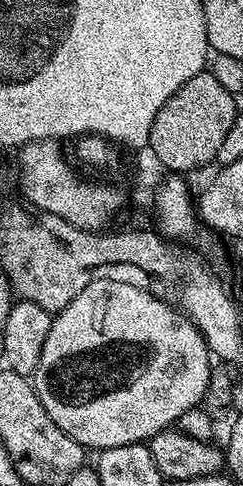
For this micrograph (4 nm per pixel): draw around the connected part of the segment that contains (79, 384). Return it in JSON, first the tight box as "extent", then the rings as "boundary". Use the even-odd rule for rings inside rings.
{"extent":[31,280,211,452],"boundary":[[[95,280],[87,284],[87,288],[83,288],[83,292],[79,292],[79,296],[75,296],[75,300],[71,300],[71,304],[67,304],[67,308],[63,308],[54,317],[51,332],[47,332],[47,340],[43,343],[43,356],[39,356],[37,371],[31,375],[31,381],[43,408],[47,408],[47,416],[51,416],[51,420],[55,420],[55,424],[59,424],[59,428],[63,428],[63,432],[67,432],[67,436],[71,436],[79,445],[90,451],[100,452],[136,442],[148,443],[160,430],[170,429],[176,424],[183,412],[193,406],[202,405],[211,373],[209,362],[211,363],[209,346],[203,340],[199,328],[176,305],[156,298],[149,291],[140,290],[131,284],[115,280]]]}

